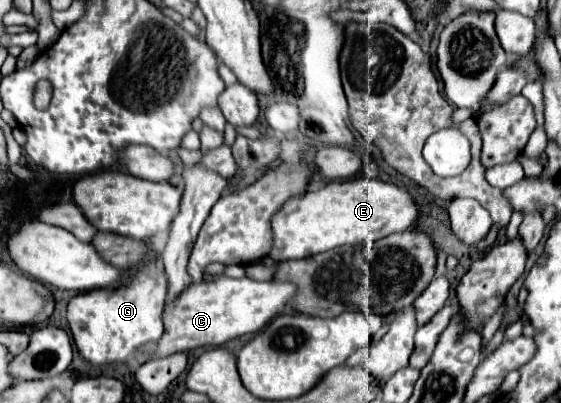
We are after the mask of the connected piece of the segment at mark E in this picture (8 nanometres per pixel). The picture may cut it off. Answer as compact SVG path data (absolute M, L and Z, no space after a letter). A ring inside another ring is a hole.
M372 178L328 182L324 188L288 198L284 206L272 216L272 250L274 262L306 258L344 244L372 244L392 232L404 232L414 226L418 218L412 196L394 184Z

